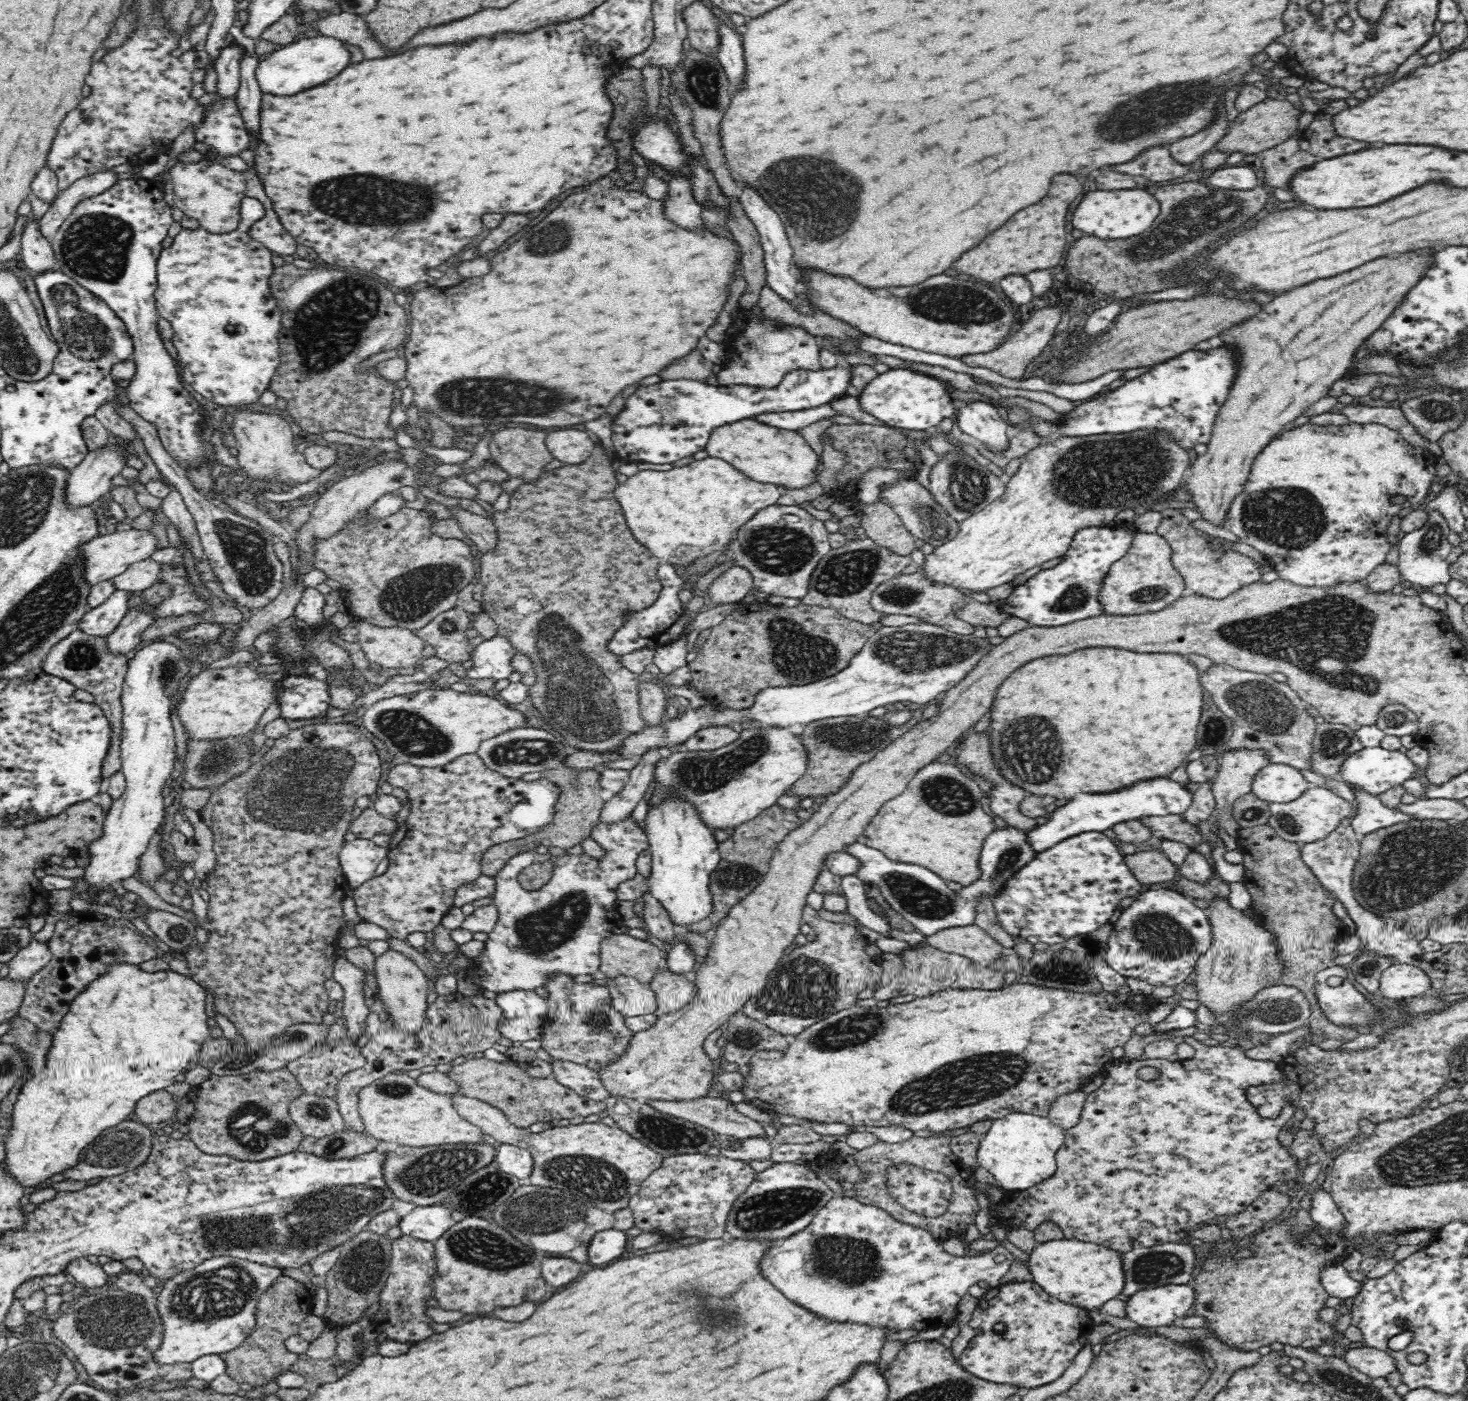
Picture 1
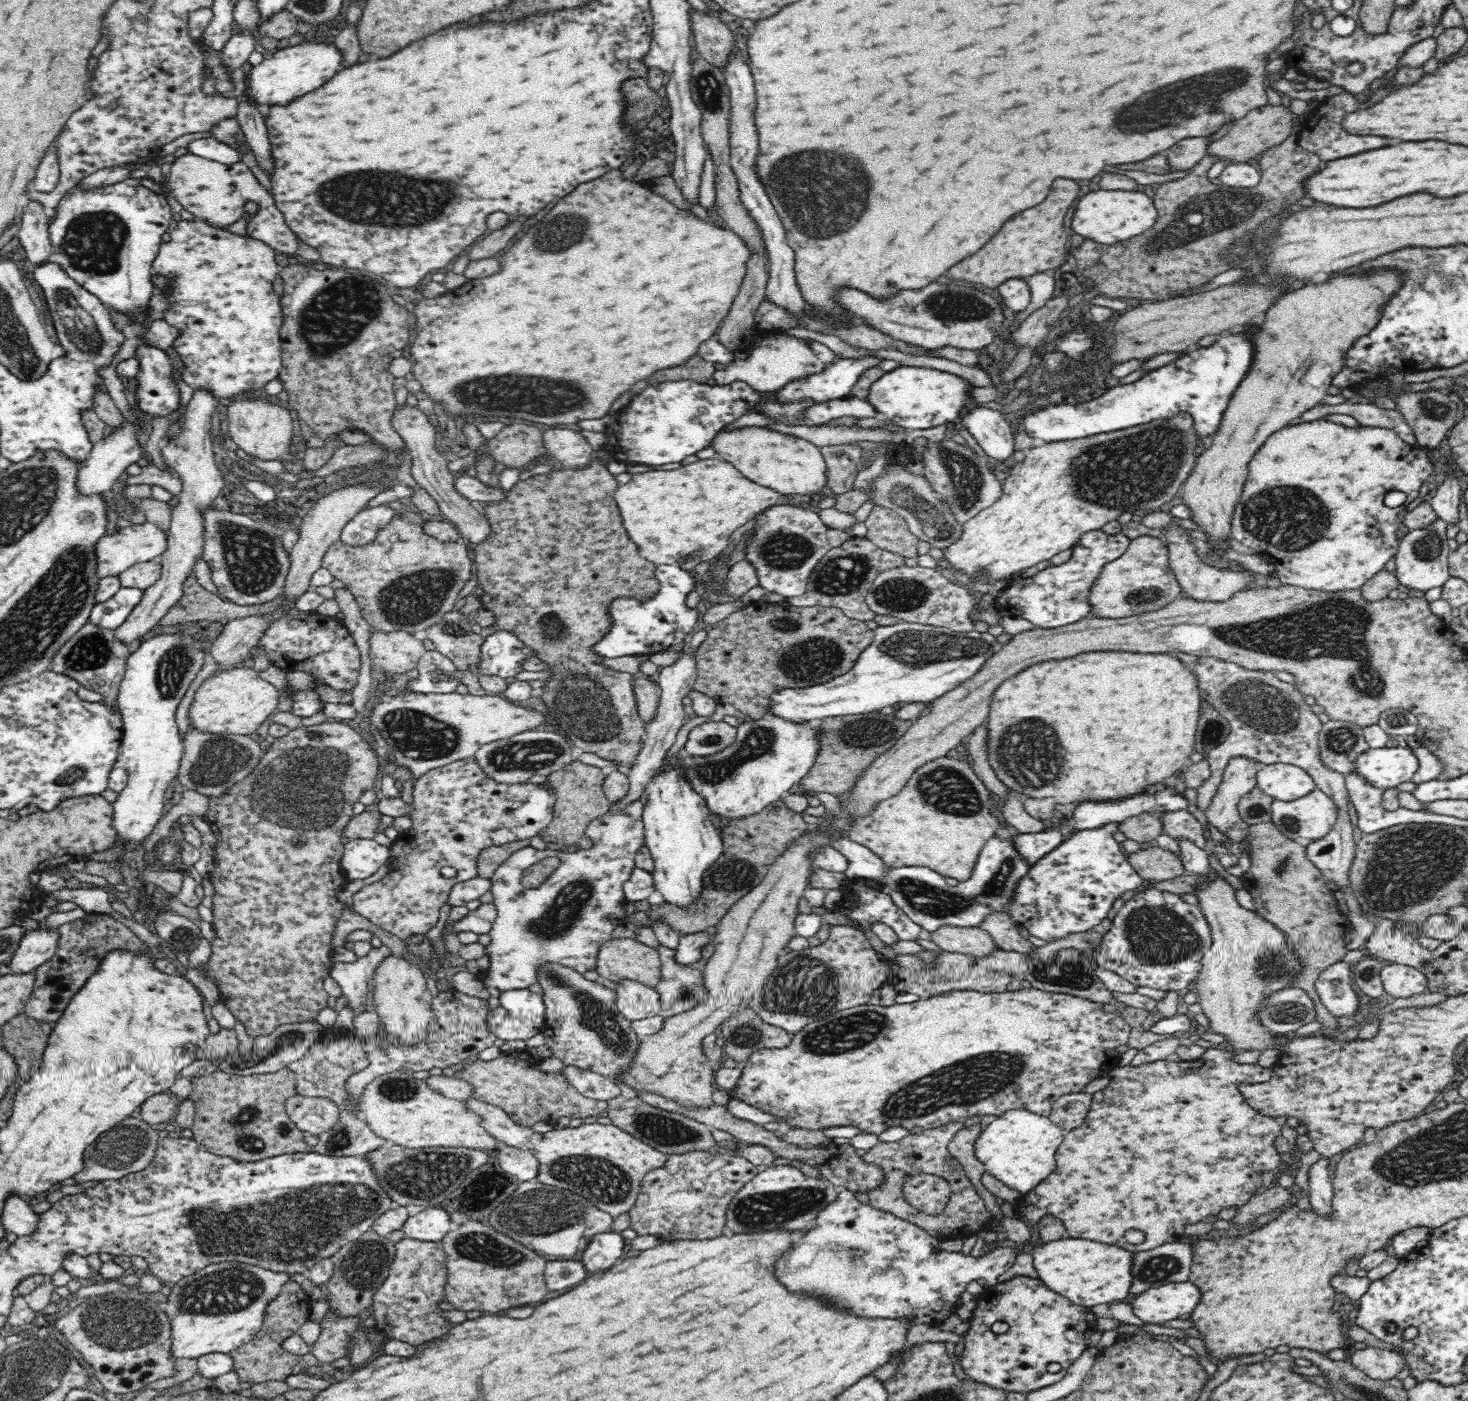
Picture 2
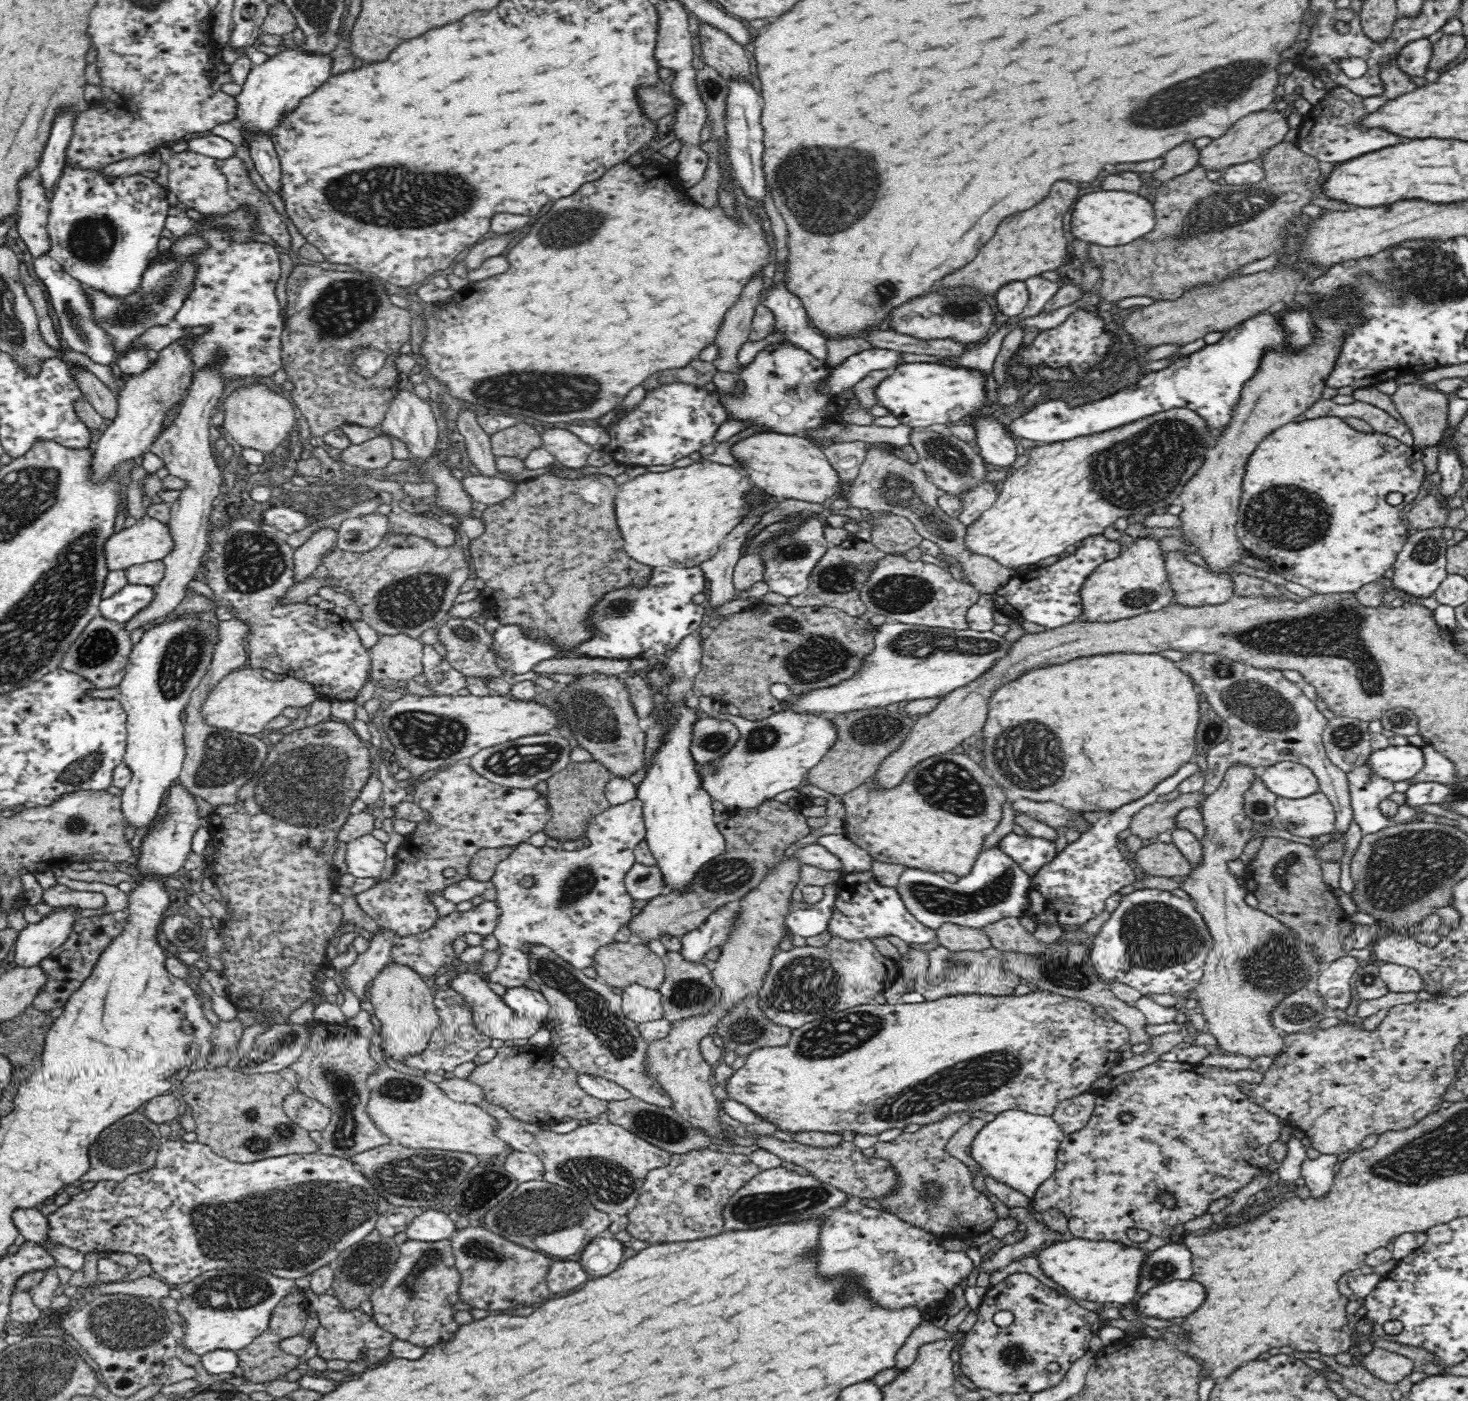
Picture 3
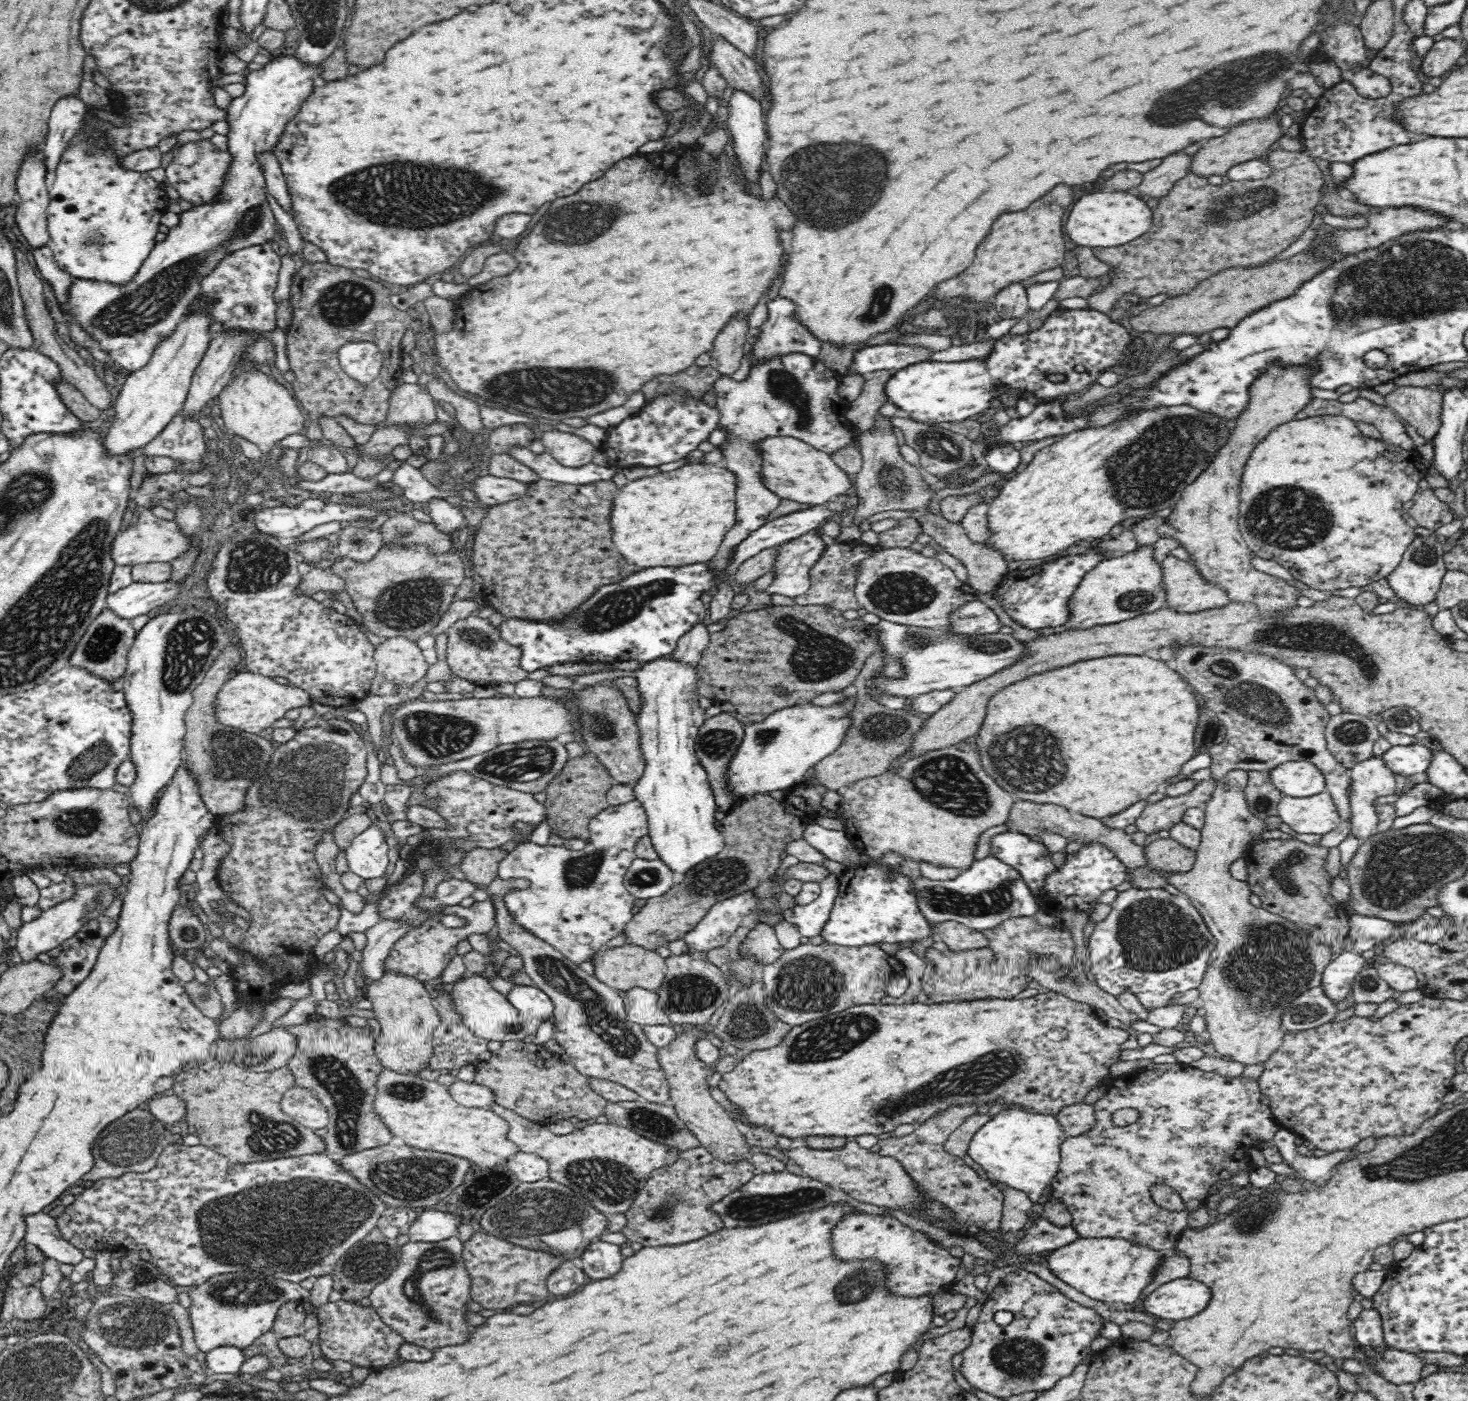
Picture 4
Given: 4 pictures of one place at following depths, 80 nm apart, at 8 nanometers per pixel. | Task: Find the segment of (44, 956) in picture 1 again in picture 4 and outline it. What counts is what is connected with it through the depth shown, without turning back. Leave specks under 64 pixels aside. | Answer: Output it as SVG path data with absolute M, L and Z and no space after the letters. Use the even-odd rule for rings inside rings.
M96 884L96 886L77 886L78 894L74 900L62 902L42 912L40 918L26 922L17 931L16 950L19 953L21 963L34 962L38 960L40 954L44 954L60 946L75 936L83 927L91 920L102 915L102 912L110 906L111 900L117 894L116 890L112 890L108 884Z

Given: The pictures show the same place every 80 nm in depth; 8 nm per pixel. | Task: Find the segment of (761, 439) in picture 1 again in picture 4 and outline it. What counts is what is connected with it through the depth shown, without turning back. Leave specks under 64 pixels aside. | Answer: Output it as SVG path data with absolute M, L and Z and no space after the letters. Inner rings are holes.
M769 437L755 443L760 453L761 484L778 495L804 504L823 505L846 494L852 484L850 478L843 472L828 453L793 437Z

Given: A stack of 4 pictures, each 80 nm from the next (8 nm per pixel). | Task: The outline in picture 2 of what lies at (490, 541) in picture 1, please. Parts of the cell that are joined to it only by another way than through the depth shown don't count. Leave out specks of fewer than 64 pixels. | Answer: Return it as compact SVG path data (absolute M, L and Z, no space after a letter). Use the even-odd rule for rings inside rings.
M405 405L400 412L395 410L392 418L392 427L404 440L408 451L410 451L411 458L413 458L414 462L411 473L414 481L438 502L443 516L446 516L452 523L454 522L462 538L475 545L486 542L492 534L490 523L485 515L480 514L478 510L474 509L470 505L470 501L462 497L454 489L456 475L452 474L449 468L447 468L450 459L444 458L439 450L435 448L437 429L431 424L429 418L422 414L422 410L419 410L419 408L411 408Z

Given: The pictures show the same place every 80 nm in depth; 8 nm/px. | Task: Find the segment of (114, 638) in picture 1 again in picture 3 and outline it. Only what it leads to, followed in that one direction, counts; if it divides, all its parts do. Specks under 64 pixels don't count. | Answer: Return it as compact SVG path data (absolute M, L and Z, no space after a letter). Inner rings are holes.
M200 369L184 398L180 414L168 430L154 442L149 452L159 456L165 463L170 475L182 479L186 488L180 490L180 495L171 506L171 517L167 523L173 540L174 549L164 558L164 576L152 587L154 598L150 604L134 614L124 623L124 629L131 634L136 629L143 629L152 625L154 621L169 613L180 604L185 597L188 583L194 580L196 570L202 564L202 557L208 552L208 525L213 505L221 498L228 484L228 474L221 472L211 450L214 431L210 424L212 411L218 405L218 400L224 390L224 379L218 377L214 369Z

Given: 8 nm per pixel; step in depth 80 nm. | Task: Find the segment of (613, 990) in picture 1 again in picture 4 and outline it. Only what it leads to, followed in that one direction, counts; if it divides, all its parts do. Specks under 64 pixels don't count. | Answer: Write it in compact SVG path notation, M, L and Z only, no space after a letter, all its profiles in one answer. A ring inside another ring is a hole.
M634 987L627 993L624 1001L629 1021L641 1026L649 1024L671 1025L669 1017L658 1004L659 994L657 991Z

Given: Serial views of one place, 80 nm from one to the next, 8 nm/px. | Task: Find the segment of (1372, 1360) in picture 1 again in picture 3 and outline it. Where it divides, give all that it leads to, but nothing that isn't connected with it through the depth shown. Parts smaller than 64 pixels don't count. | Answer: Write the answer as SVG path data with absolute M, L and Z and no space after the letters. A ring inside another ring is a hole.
M1376 1347L1367 1354L1361 1354L1360 1367L1386 1383L1398 1383L1407 1379L1414 1370L1410 1358Z

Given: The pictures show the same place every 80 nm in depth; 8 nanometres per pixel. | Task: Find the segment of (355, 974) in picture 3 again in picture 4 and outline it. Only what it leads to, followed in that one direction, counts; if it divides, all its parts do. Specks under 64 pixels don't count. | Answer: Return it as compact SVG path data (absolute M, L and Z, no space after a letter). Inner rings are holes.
M381 920L365 932L367 946L362 950L362 962L359 964L358 982L372 981L382 978L386 972L386 958L388 958L394 944L403 938L411 928L407 924Z

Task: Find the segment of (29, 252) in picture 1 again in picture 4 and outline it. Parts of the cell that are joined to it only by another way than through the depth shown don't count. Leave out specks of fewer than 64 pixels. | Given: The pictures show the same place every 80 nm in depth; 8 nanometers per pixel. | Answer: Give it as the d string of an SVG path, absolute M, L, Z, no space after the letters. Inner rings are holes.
M40 152L30 153L17 175L15 220L28 244L33 249L41 249L44 245L50 245L51 240L47 229L47 206L51 197Z

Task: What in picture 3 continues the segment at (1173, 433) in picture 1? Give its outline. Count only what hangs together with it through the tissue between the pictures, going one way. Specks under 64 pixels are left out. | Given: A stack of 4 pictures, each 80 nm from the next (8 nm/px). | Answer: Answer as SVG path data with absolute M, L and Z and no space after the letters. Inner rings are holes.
M1290 311L1283 316L1281 324L1283 325L1276 323L1272 314L1246 319L1242 324L1224 332L1218 342L1205 344L1192 354L1172 361L1161 370L1145 374L1135 384L1125 386L1096 402L1076 408L1070 408L1066 402L1055 399L1044 402L1008 425L1010 433L1043 444L1064 442L1114 430L1142 418L1179 408L1187 408L1198 414L1211 430L1222 429L1228 425L1233 408L1240 401L1242 386L1258 370L1264 350L1282 350L1288 344L1289 348L1302 348L1314 340L1314 323L1308 311Z

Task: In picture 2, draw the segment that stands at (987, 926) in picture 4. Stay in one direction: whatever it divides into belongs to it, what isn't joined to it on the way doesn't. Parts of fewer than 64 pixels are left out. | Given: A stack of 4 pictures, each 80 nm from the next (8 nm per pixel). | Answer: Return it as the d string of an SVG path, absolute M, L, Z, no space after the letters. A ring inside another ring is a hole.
M1004 832L986 841L972 876L958 886L948 886L941 874L928 867L888 866L874 851L848 837L834 841L833 847L848 859L845 872L848 880L864 879L871 885L881 885L881 892L890 896L911 922L928 933L944 926L979 927L992 912L1004 912L1017 883L1030 866L1015 847L1013 837Z

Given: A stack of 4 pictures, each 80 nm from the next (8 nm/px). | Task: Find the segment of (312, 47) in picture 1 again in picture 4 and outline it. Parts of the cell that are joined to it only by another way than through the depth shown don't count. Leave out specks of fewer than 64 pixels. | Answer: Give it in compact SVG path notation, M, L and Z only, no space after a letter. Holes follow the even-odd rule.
M281 56L270 60L259 70L250 71L243 82L244 94L233 98L227 108L226 120L230 123L231 130L227 136L228 151L233 156L233 161L225 176L220 200L213 205L194 206L191 210L182 212L180 224L170 229L163 242L154 245L136 278L128 284L118 287L92 279L73 279L69 292L69 312L77 322L85 326L85 330L93 334L109 354L112 364L120 366L127 374L144 368L149 363L154 349L162 340L167 339L184 319L186 308L200 290L200 280L222 260L224 254L278 238L278 228L281 226L274 219L268 198L264 194L264 175L255 155L266 148L270 150L276 146L278 136L286 128L286 122L294 118L294 114L298 114L300 106L318 83L322 83L321 64L306 65L296 56Z

